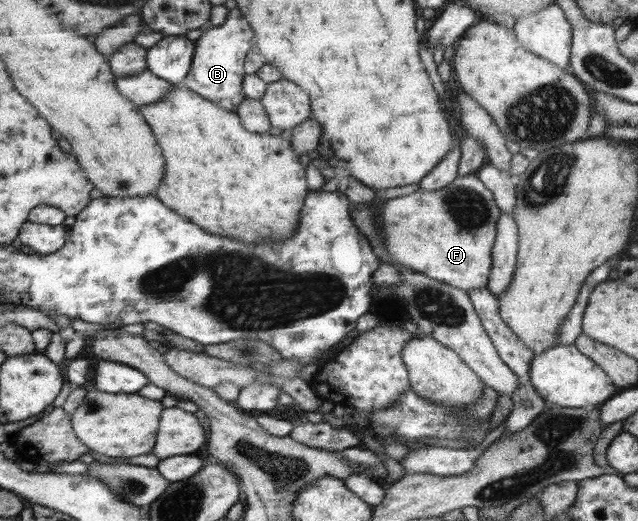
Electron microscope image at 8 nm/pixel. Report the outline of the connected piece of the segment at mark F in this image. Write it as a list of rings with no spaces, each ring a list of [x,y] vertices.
[[[462,175],[440,190],[421,190],[378,203],[391,259],[418,274],[466,292],[485,288],[500,208],[493,192],[476,176]]]

